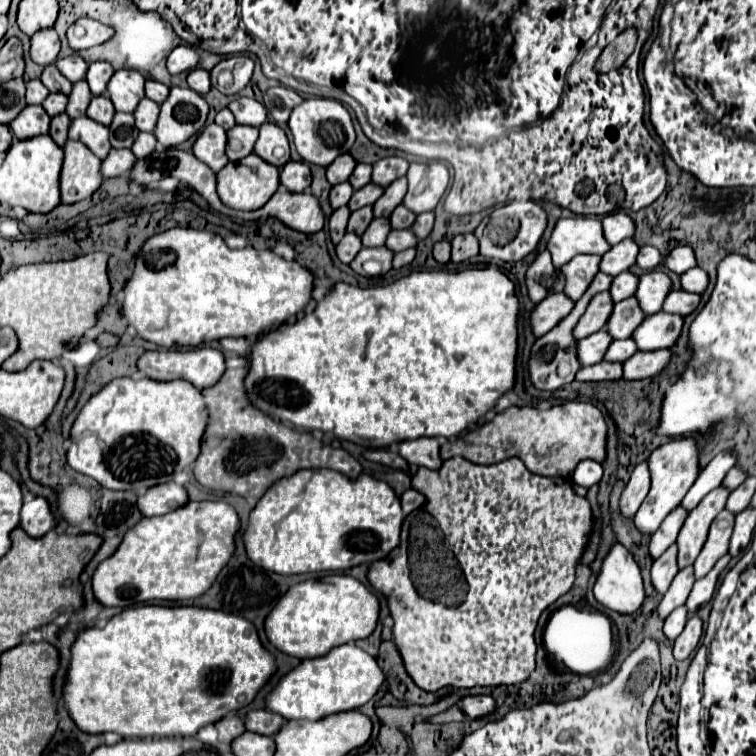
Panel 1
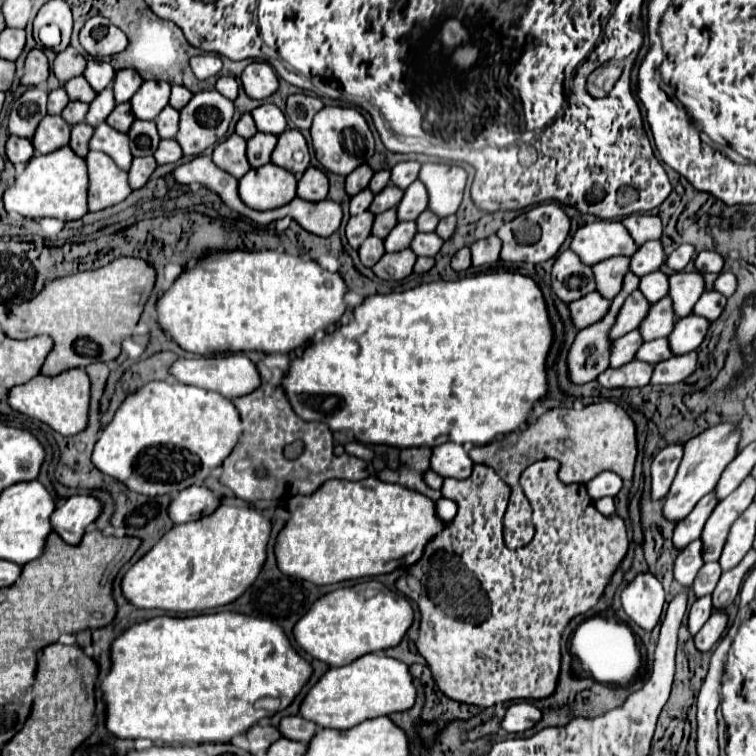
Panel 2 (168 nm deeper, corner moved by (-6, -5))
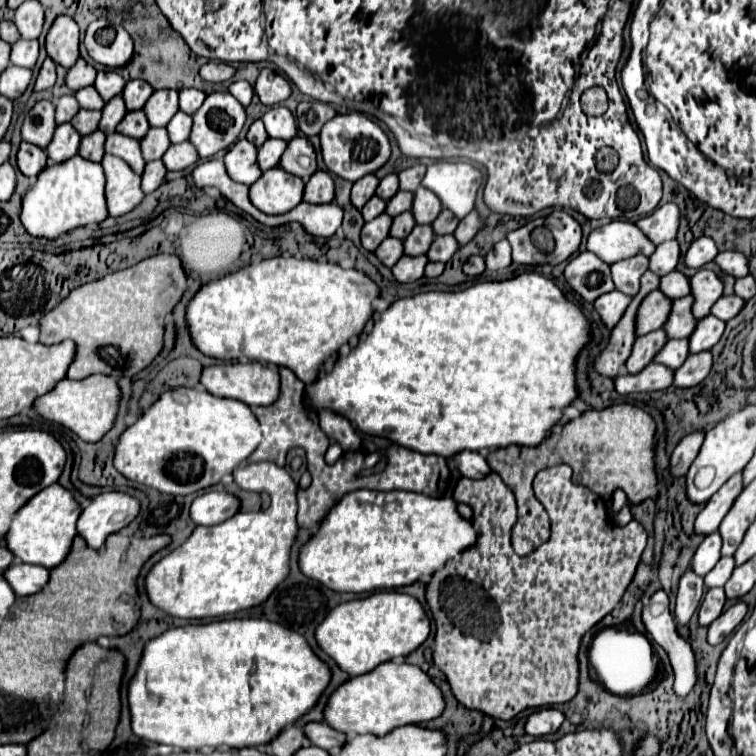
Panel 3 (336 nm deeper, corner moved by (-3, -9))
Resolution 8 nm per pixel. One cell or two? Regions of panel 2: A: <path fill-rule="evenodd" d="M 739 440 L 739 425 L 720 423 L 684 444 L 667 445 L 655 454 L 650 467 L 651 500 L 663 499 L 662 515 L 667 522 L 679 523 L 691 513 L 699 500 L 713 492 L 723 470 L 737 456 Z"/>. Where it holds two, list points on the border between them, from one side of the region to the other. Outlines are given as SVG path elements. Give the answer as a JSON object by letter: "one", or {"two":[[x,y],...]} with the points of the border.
{"A":{"two":[[682,444],[682,455],[678,462],[677,470],[670,482],[666,495],[662,498]]}}

